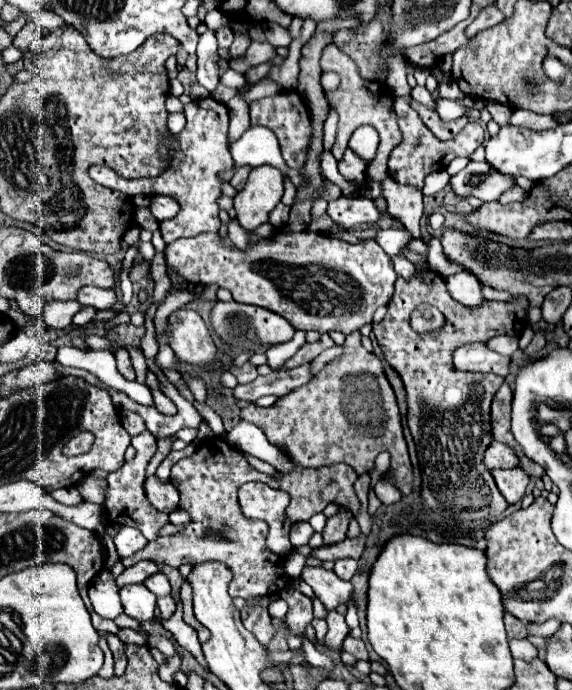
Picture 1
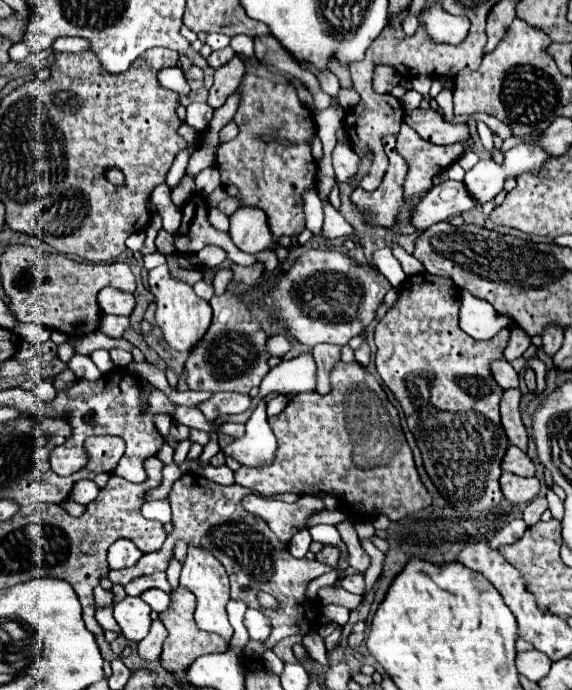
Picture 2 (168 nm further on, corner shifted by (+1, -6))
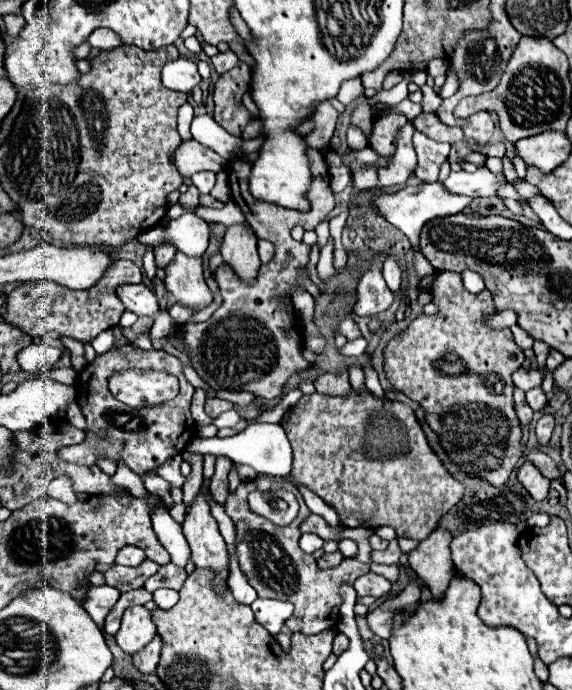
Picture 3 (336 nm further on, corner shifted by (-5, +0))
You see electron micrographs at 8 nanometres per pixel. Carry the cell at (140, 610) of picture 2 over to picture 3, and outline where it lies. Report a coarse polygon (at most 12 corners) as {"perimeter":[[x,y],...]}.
{"perimeter":[[145,606],[127,608],[115,634],[123,652],[139,652],[157,634]]}

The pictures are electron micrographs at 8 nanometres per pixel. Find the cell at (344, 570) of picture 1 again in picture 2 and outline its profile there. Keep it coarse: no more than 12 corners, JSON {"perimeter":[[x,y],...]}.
{"perimeter":[[363,574],[345,576],[341,582],[347,592],[365,594]]}

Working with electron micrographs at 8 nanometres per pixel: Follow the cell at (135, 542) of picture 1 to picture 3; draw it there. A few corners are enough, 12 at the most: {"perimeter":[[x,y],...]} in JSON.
{"perimeter":[[137,546],[119,550],[115,564],[135,566],[145,560]]}

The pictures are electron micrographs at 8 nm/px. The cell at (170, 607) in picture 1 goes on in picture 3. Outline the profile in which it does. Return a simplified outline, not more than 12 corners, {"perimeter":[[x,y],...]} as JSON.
{"perimeter":[[157,634],[141,652],[133,664],[141,672],[155,672],[161,652]]}

